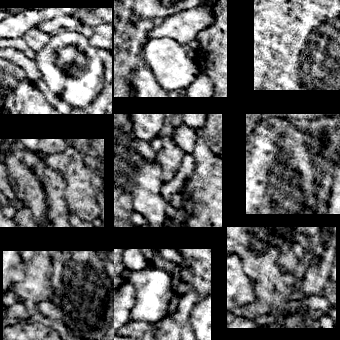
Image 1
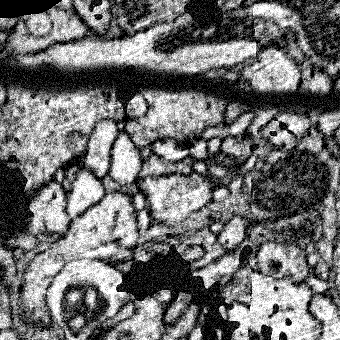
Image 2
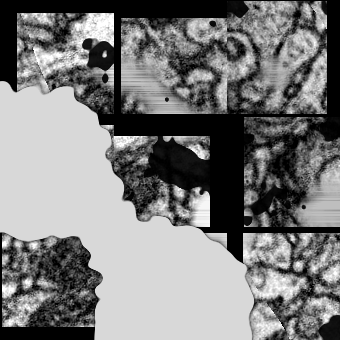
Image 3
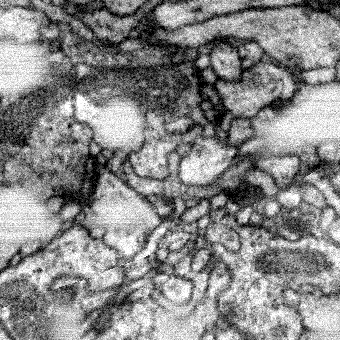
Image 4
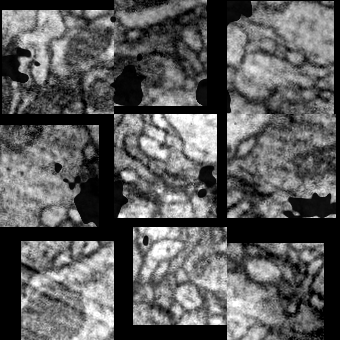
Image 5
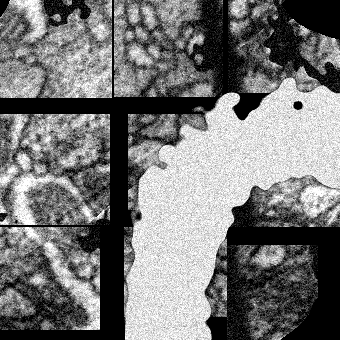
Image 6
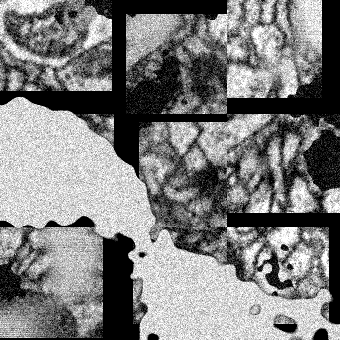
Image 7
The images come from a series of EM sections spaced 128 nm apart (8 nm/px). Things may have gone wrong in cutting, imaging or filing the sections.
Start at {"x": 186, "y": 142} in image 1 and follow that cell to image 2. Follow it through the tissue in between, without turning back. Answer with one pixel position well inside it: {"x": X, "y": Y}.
{"x": 125, "y": 159}

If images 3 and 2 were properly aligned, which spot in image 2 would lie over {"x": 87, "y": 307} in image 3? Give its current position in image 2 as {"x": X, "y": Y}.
{"x": 294, "y": 240}

